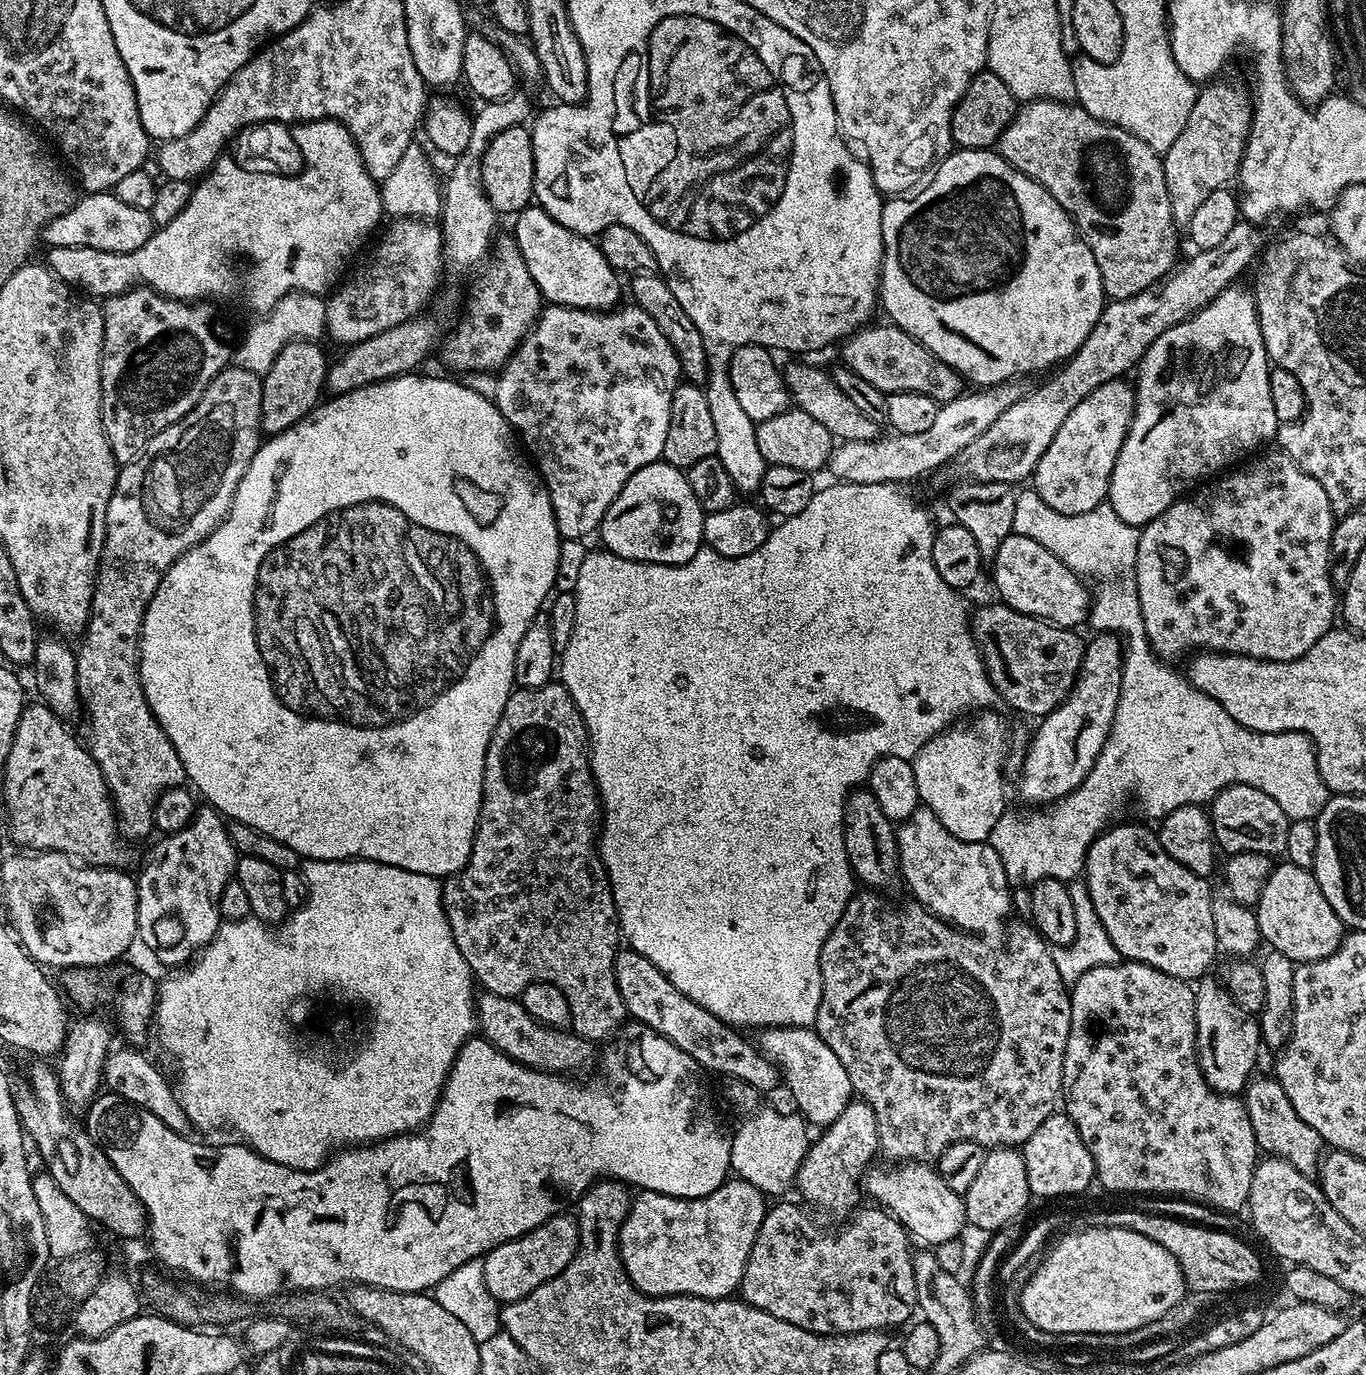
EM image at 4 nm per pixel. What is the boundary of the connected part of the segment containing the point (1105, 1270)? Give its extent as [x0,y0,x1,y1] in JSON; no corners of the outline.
[1018,1228,1186,1336]

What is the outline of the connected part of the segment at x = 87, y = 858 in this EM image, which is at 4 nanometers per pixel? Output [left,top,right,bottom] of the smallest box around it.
[2,702,132,866]

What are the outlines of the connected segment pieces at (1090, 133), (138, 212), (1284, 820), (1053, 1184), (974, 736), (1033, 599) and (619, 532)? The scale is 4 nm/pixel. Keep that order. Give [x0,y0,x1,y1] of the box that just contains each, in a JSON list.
[[998,100,1178,300],[42,191,154,252],[1210,784,1290,858],[1022,1111,1096,1196],[911,710,1008,844],[990,534,1089,630],[598,462,705,564]]

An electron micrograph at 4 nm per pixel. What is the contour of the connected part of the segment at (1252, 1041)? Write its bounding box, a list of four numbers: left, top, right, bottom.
[1194,978,1262,1096]

